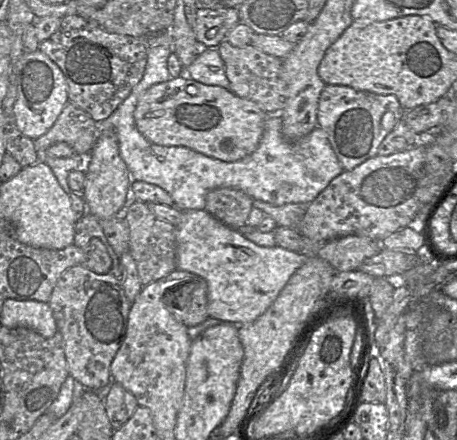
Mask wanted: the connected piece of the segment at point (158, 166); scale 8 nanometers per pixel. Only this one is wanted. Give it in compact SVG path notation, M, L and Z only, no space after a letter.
M149 47L146 69L141 81L123 103L104 121L99 131L113 131L119 143L120 155L133 181L144 181L164 189L181 211L205 210L206 195L219 188L233 188L253 200L283 206L310 204L344 169L334 153L325 132L316 127L311 133L295 141L285 138L282 118L268 115L258 147L249 156L235 162L224 162L208 157L184 146L160 146L149 142L137 129L134 112L141 95L153 85L167 82L172 77L167 68L171 47Z

